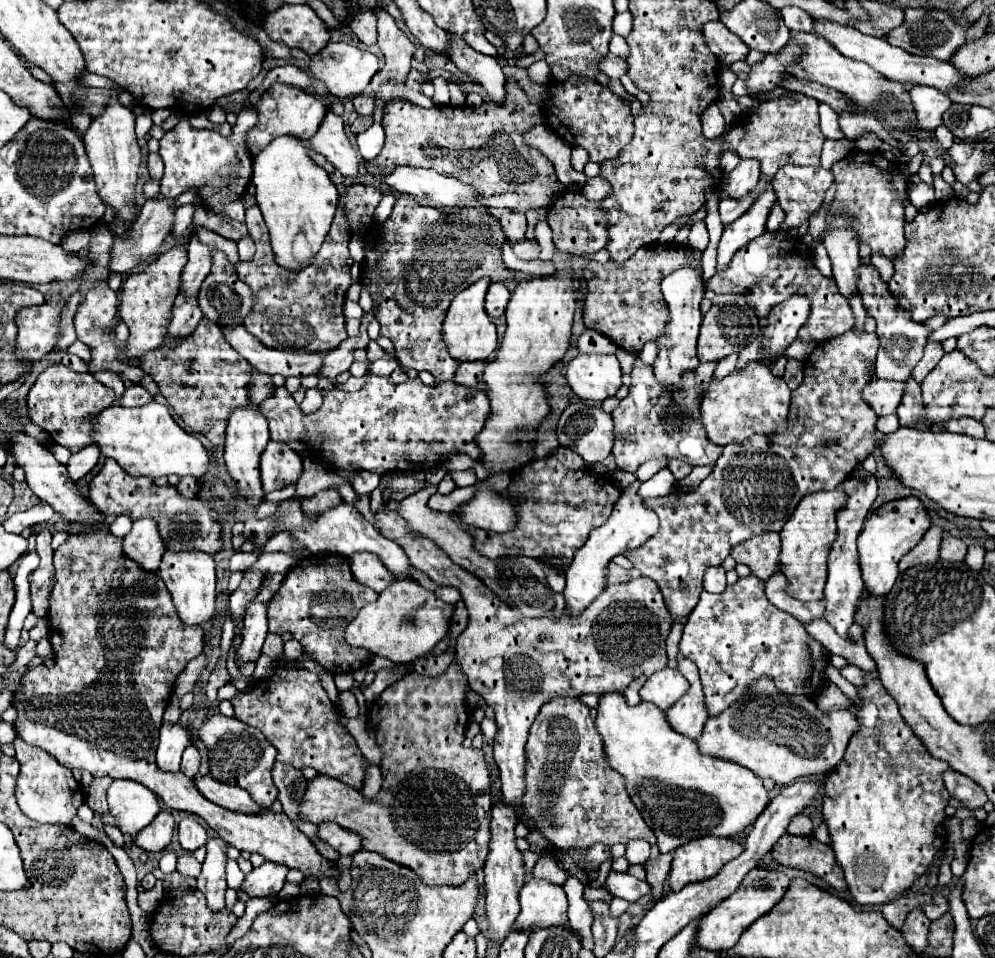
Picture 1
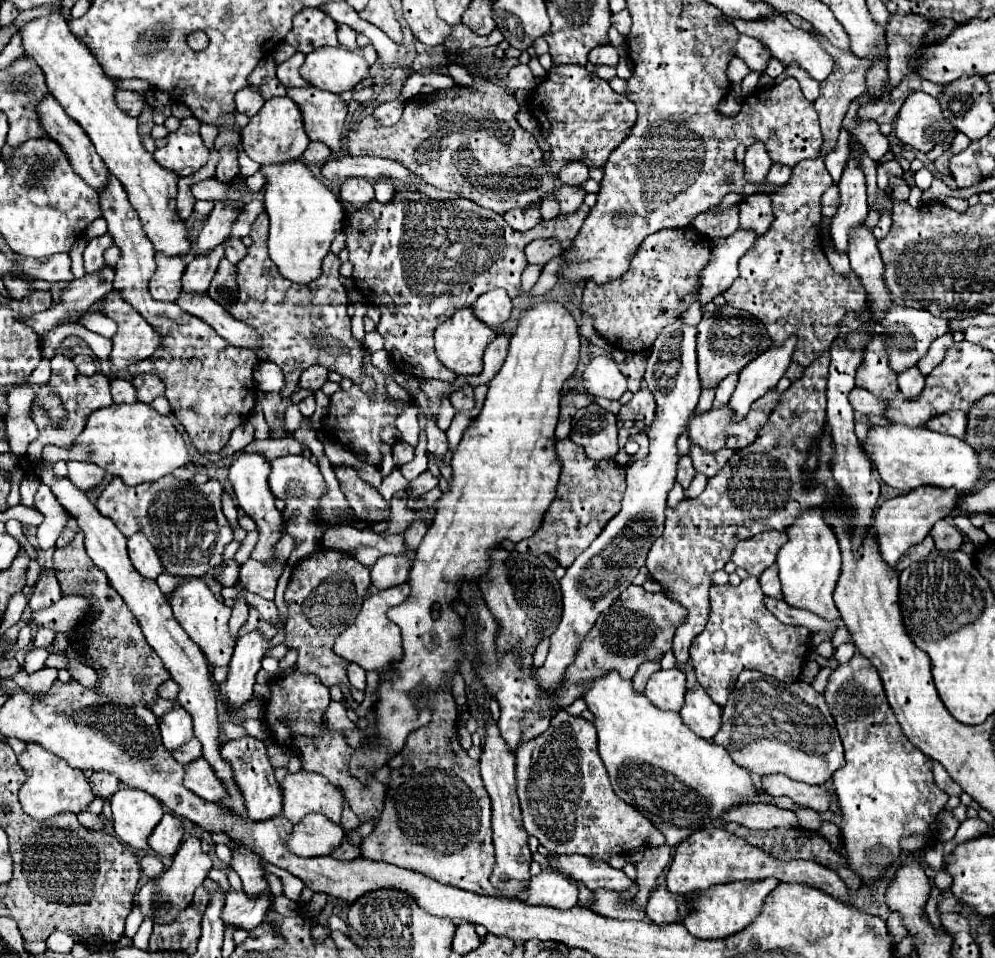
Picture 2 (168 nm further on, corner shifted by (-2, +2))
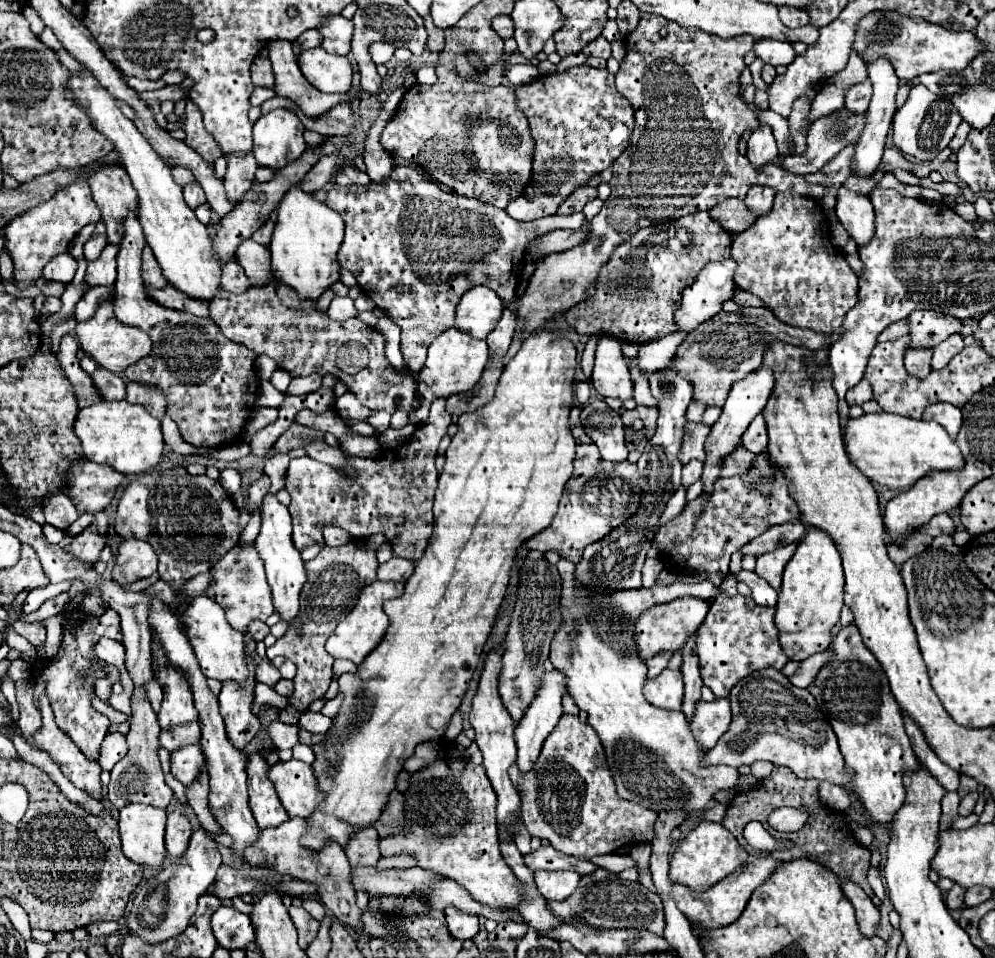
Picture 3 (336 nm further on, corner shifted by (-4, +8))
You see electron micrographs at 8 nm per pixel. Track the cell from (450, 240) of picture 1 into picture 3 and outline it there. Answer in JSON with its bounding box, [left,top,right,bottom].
[326,166,586,372]

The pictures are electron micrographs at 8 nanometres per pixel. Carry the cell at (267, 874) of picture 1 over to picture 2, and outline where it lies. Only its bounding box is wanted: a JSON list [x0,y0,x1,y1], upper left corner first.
[224,890,270,930]

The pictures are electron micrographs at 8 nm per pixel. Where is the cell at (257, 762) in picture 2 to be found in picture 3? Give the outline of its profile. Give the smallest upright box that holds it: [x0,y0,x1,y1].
[246,752,288,830]

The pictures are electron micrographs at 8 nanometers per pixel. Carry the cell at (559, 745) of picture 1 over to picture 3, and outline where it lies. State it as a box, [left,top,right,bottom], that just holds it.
[508,714,658,858]

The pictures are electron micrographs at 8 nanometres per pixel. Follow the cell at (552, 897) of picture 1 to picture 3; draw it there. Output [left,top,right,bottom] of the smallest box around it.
[534,872,578,900]

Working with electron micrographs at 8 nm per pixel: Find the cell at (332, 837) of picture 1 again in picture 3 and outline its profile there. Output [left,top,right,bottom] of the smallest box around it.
[244,818,364,936]

